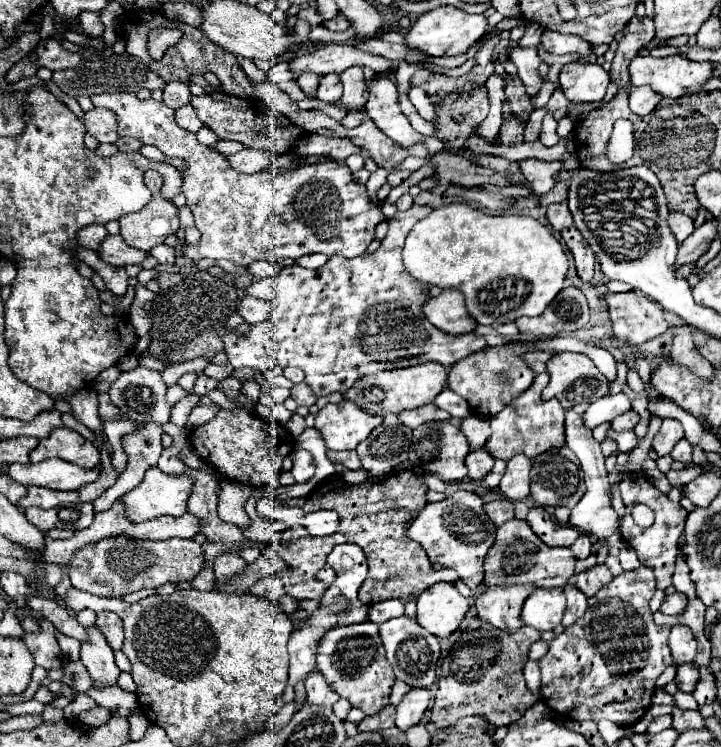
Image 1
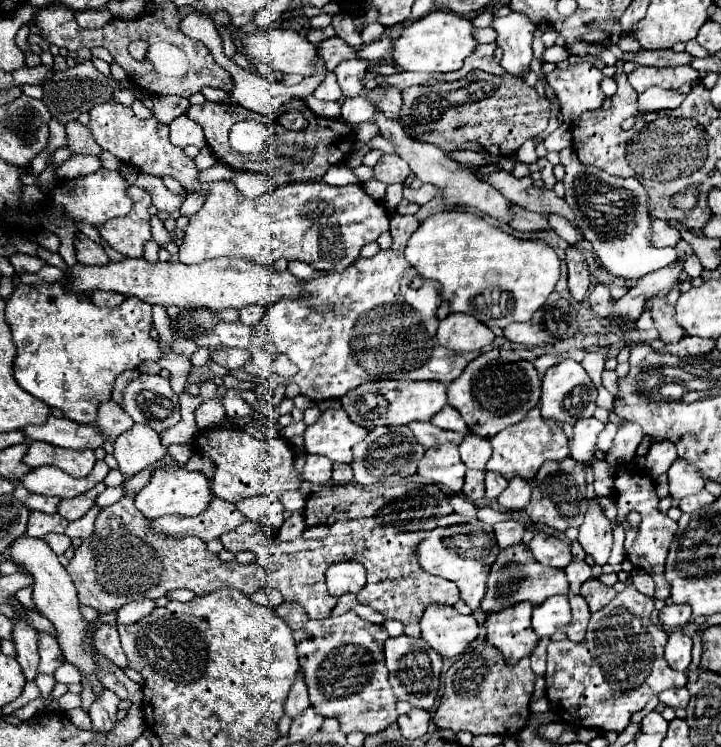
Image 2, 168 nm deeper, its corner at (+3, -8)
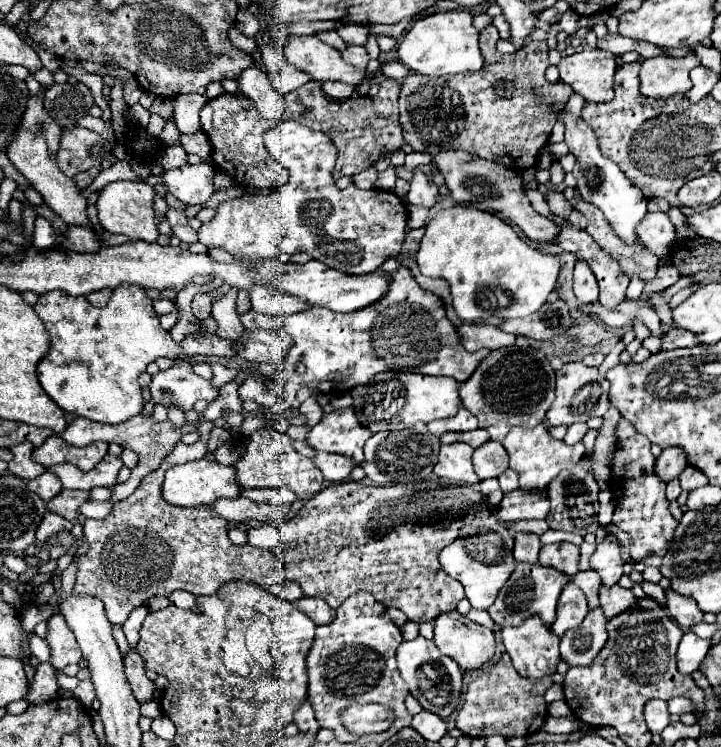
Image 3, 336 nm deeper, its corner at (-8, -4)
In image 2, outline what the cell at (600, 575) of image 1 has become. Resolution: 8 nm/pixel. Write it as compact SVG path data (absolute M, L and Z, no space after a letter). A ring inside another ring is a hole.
M589 579L581 585L581 597L587 601L591 611L597 611L615 597L615 589L601 583L599 579Z

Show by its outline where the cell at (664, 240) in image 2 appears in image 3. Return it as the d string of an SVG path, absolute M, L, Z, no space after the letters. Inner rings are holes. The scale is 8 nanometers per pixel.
M648 213L636 229L636 235L640 235L640 243L644 243L658 257L666 255L676 241L674 225L666 213Z

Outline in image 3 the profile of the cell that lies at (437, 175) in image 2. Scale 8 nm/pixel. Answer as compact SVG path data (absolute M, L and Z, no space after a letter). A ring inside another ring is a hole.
M442 151L440 155L434 157L436 165L440 167L446 185L450 189L450 195L456 203L476 203L478 209L494 213L500 219L510 219L514 225L518 225L522 229L522 233L536 241L536 243L554 243L556 237L560 235L560 227L550 221L548 217L536 213L526 197L526 191L522 187L522 177L520 173L492 163L492 161L484 161L478 155L466 153L466 151Z

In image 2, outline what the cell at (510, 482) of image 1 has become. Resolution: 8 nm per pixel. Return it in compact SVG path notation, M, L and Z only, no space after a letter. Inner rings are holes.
M513 477L507 485L507 489L497 497L499 505L507 511L519 511L525 509L527 503L531 499L531 487L525 479L521 477Z

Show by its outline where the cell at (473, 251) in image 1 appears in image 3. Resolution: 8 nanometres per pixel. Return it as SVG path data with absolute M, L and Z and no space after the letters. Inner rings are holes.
M464 205L442 209L428 221L416 261L422 275L448 281L454 311L468 323L486 317L512 319L536 313L546 303L560 271L554 255L532 249L508 223Z

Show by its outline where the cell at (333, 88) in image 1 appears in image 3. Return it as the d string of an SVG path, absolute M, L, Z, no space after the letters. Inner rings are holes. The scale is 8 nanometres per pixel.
M326 81L326 83L322 85L322 89L324 89L324 93L326 93L328 97L338 99L338 101L344 101L344 99L352 97L352 93L354 93L354 87L352 87L352 85L338 83L338 81Z

